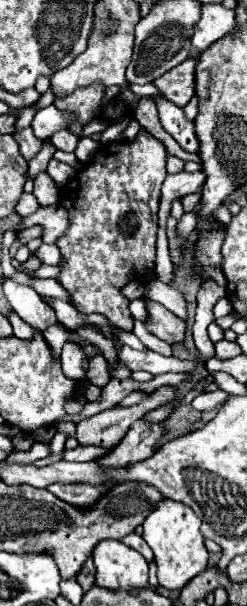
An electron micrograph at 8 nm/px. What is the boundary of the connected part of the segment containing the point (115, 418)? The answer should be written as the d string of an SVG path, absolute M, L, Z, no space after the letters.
M161 386L157 388L147 400L143 400L141 404L135 406L127 406L127 408L109 408L103 410L91 418L85 418L77 424L77 440L81 446L101 446L101 448L109 448L113 450L121 438L125 438L129 426L141 418L143 414L159 408L161 404L169 402L175 394L175 388L171 386Z

